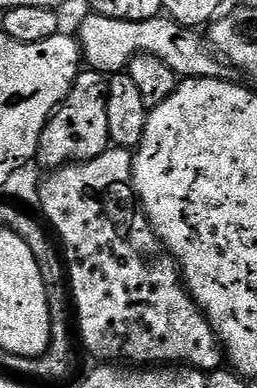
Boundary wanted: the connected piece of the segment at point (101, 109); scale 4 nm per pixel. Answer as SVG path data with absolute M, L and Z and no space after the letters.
M91 69L81 70L80 76L74 81L70 93L64 102L53 111L48 119L46 129L42 129L40 144L36 150L35 162L41 163L44 169L67 167L70 163L88 163L98 158L101 153L110 147L110 117L108 116L108 79L101 71Z

